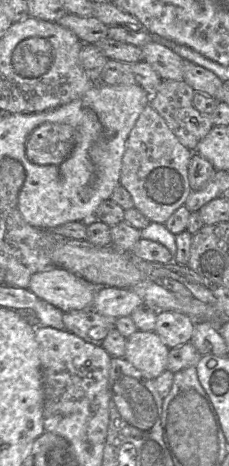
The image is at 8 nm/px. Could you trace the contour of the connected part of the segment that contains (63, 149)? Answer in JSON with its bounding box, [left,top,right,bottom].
[26,122,79,165]

